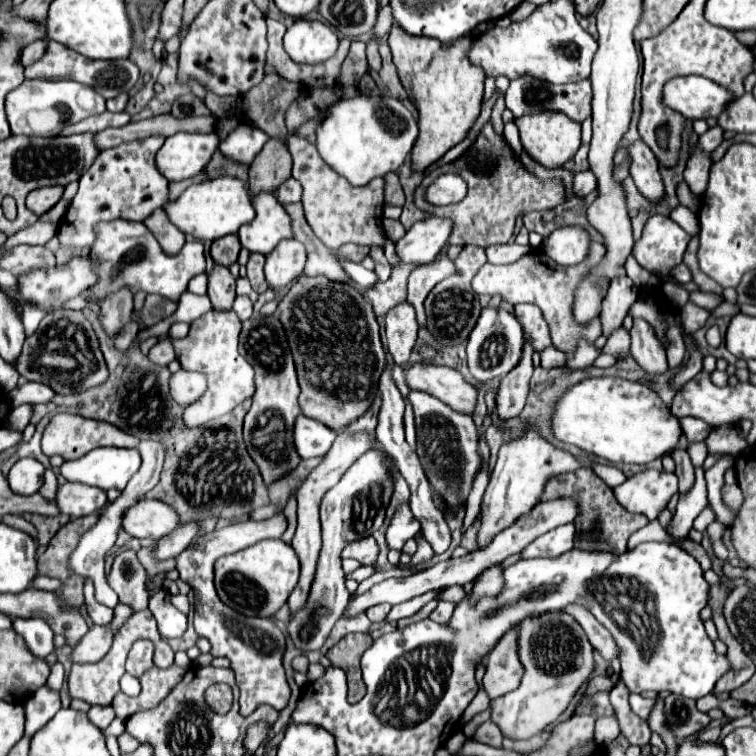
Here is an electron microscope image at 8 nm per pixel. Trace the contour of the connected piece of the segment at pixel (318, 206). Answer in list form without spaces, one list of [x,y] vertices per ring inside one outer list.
[[[289,136],[287,140],[289,152],[293,156],[293,178],[301,182],[303,186],[303,208],[305,208],[305,218],[311,226],[311,230],[317,234],[317,238],[329,248],[337,250],[339,246],[351,242],[351,244],[361,244],[361,246],[377,246],[383,248],[387,242],[387,236],[381,226],[383,218],[383,178],[371,180],[367,186],[351,186],[347,180],[335,174],[321,156],[317,154],[317,148],[309,142],[303,140],[303,136]]]

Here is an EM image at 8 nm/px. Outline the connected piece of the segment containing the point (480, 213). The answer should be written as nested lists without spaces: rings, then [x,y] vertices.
[[[485,124],[477,142],[459,160],[441,166],[439,172],[455,172],[469,186],[465,200],[461,200],[459,204],[437,206],[437,216],[451,218],[455,222],[449,244],[475,244],[485,248],[487,244],[509,242],[519,214],[527,214],[533,210],[551,210],[565,200],[563,184],[559,180],[539,180],[531,172],[527,172],[523,164],[513,160],[509,144],[505,142],[505,138],[493,132],[491,124]]]

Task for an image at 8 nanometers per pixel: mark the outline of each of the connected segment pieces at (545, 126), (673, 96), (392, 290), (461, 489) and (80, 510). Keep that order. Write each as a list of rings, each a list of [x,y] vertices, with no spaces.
[[[541,112],[535,116],[523,116],[519,120],[515,120],[519,134],[521,134],[521,142],[523,148],[527,150],[527,154],[541,166],[545,168],[557,168],[563,166],[565,162],[569,162],[575,152],[581,146],[581,124],[569,120],[563,114],[557,112]]]
[[[677,76],[663,88],[663,104],[689,120],[719,116],[733,96],[703,76]]]
[[[399,264],[393,268],[391,278],[385,282],[377,282],[373,288],[367,290],[367,300],[373,304],[373,310],[377,318],[383,318],[389,308],[395,308],[397,304],[405,302],[407,296],[407,278],[411,270],[415,270],[421,264]]]
[[[411,390],[407,396],[415,410],[415,426],[417,426],[417,456],[429,480],[429,486],[435,496],[439,496],[445,504],[443,516],[455,516],[461,506],[467,504],[467,496],[471,492],[473,480],[481,470],[483,458],[479,454],[479,432],[469,414],[453,412],[447,404],[433,398],[427,392]]]
[[[65,482],[63,486],[59,486],[55,500],[59,504],[61,514],[79,518],[79,516],[99,512],[101,506],[107,502],[107,494],[99,488],[93,488],[93,486]]]

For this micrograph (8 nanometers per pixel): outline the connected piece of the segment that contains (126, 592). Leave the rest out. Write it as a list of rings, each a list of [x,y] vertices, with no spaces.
[[[123,550],[115,556],[107,584],[117,592],[119,602],[133,606],[135,612],[147,608],[149,592],[145,590],[147,572],[137,560],[135,550]]]

